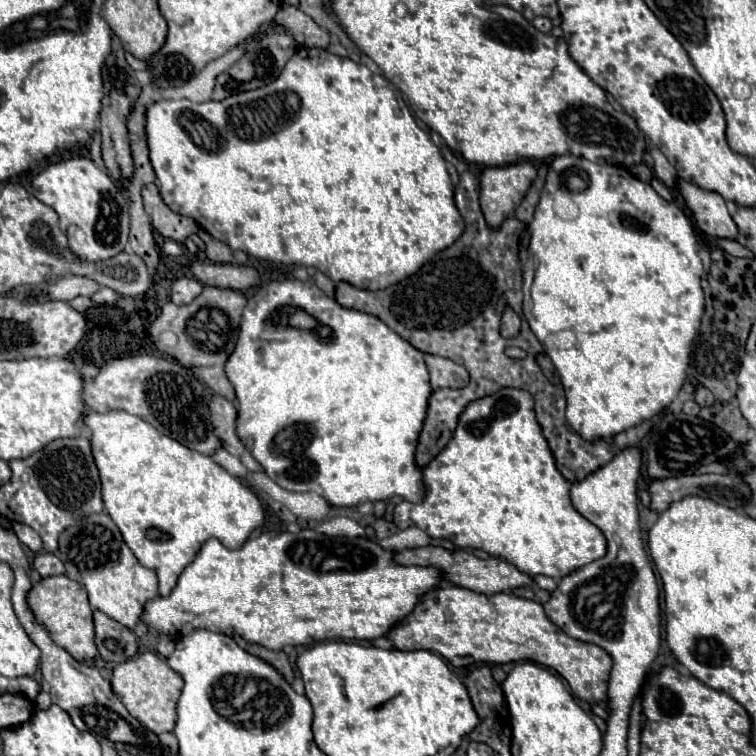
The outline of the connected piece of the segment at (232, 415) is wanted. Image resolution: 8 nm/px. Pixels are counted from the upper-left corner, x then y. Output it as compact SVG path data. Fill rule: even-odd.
M215 394L209 402L209 408L211 408L211 420L213 420L213 426L215 426L217 438L221 440L223 448L227 452L231 452L233 456L237 456L247 470L263 472L263 468L257 464L257 460L251 456L251 452L241 444L241 440L235 432L235 424L237 424L235 404Z

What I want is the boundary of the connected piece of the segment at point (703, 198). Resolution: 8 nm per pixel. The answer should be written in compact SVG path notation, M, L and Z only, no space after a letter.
M679 180L677 192L705 234L729 240L737 238L737 224L729 216L725 200L717 192L703 190L685 180Z

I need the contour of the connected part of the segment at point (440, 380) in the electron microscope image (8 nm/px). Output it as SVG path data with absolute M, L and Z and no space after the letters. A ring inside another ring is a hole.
M425 354L425 362L431 372L433 390L439 390L439 388L457 390L469 384L469 372L461 364L455 364L453 360L433 356L433 354Z

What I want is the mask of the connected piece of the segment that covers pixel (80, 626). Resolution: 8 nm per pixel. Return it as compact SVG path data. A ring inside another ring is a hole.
M65 574L63 576L49 576L37 582L29 596L27 602L37 618L37 622L49 632L51 640L65 648L75 660L79 662L89 662L97 656L95 648L95 630L93 630L93 610L87 600L85 586L69 580Z

